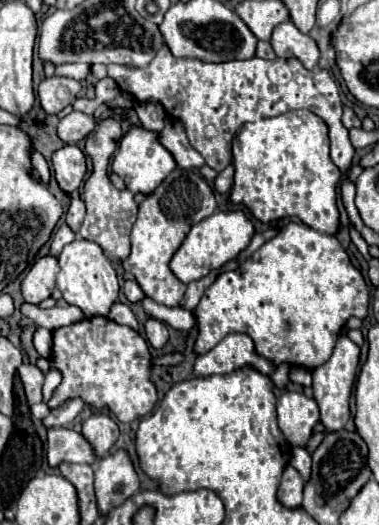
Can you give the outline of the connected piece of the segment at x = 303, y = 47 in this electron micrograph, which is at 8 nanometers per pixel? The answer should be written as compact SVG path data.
M291 21L275 27L271 45L273 45L277 57L283 57L283 59L297 57L307 69L313 69L319 61L317 43L309 35L301 33Z

